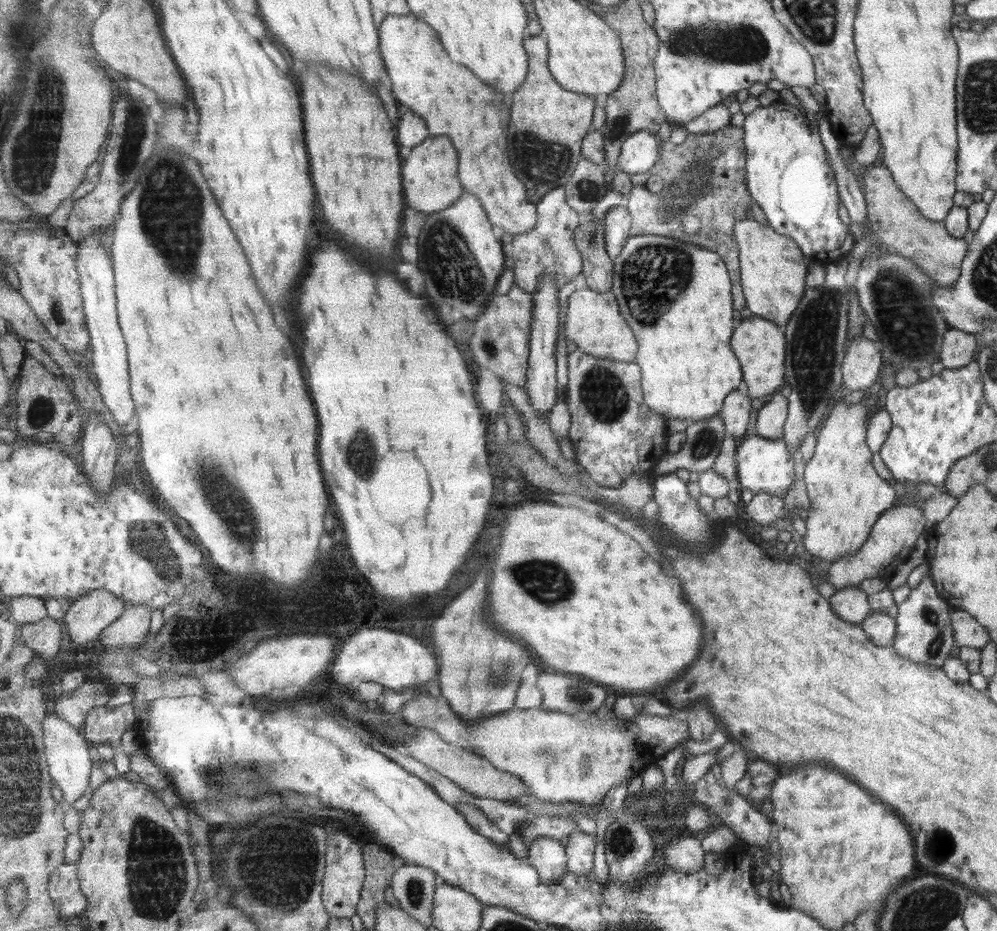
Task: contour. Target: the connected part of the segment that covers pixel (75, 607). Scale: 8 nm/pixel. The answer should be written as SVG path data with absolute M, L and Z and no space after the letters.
M90 590L79 600L70 602L63 622L75 644L87 644L98 640L105 628L113 624L127 606L125 600L108 590Z

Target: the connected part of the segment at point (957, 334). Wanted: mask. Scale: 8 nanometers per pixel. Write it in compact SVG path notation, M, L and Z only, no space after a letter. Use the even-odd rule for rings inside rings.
M948 328L942 336L939 361L947 369L962 368L974 359L976 351L973 335Z

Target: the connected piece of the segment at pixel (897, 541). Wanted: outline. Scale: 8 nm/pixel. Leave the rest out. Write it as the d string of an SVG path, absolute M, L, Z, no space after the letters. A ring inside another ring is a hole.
M897 506L884 510L873 523L866 541L851 554L840 556L829 562L827 582L835 589L857 587L865 578L878 578L881 581L890 580L898 565L903 564L913 550L915 539L926 527L922 510L913 506Z

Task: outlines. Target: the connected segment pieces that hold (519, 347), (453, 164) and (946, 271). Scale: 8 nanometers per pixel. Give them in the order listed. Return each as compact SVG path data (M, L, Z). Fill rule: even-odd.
M515 285L505 296L495 294L485 312L474 323L470 349L479 368L487 368L509 385L525 388L528 384L530 340L534 311L533 294Z
M449 136L425 140L405 160L402 180L405 185L406 204L421 212L439 212L451 208L466 193L460 179L460 157Z
M875 163L865 167L863 176L861 176L861 184L865 192L863 192L864 203L866 206L866 221L870 232L885 247L889 248L895 254L901 256L904 260L909 260L921 272L924 272L929 278L933 279L936 288L950 287L960 273L960 264L964 257L967 243L962 238L953 238L948 236L942 221L933 222L927 220L919 214L916 206L897 188L890 172L881 163Z

